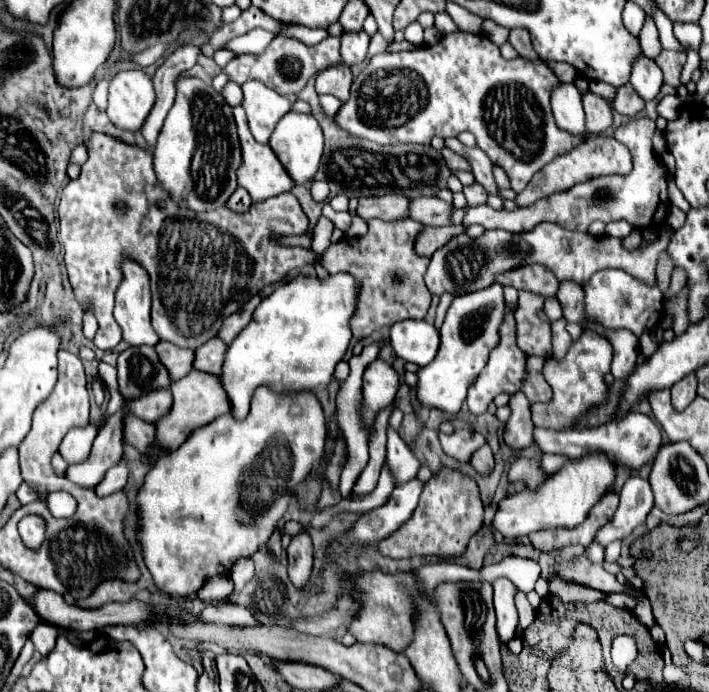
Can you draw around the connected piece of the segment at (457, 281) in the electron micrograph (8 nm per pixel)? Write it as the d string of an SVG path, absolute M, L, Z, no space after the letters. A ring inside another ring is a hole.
M543 222L523 234L511 234L505 230L487 230L483 236L471 238L467 232L461 232L431 256L431 264L425 274L425 284L429 292L435 296L441 296L445 292L461 296L461 294L469 294L469 292L491 286L493 276L501 272L531 266L531 264L541 264L543 268L549 268L549 272L553 272L559 282L573 280L577 284L585 284L599 270L621 268L631 276L635 276L637 280L643 280L645 284L655 284L655 266L671 234L673 230L661 232L655 244L643 250L627 252L621 246L621 240L617 238L611 238L611 236L595 238L589 234L565 230L559 224L551 224L551 222Z

